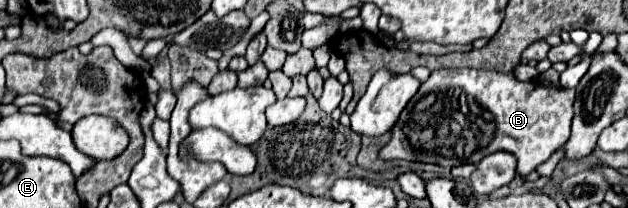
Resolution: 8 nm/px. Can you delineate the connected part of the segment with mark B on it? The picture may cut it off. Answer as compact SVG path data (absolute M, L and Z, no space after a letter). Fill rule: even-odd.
M438 69L432 71L430 79L424 81L400 113L396 125L392 127L390 141L380 149L380 159L394 161L420 161L436 163L440 167L458 167L464 163L478 163L486 155L496 151L508 151L516 157L516 173L526 175L544 163L552 153L556 153L570 137L570 123L574 117L574 89L546 87L542 83L522 83L512 73L498 73L492 69Z

